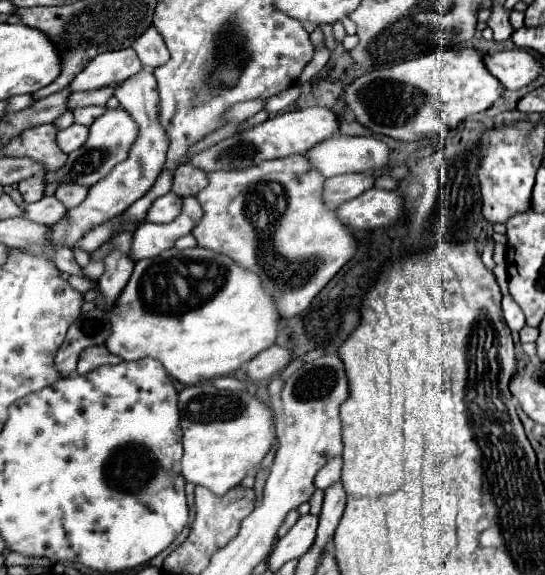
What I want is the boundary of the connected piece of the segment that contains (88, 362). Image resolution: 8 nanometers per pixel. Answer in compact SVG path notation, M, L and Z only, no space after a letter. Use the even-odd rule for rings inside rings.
M89 346L89 348L83 350L83 354L79 356L77 372L79 372L79 374L89 374L89 372L97 370L99 366L119 364L119 362L121 362L121 358L109 354L105 346Z

